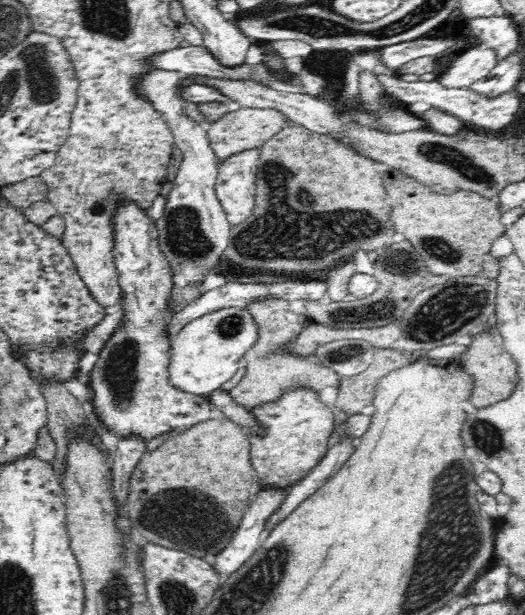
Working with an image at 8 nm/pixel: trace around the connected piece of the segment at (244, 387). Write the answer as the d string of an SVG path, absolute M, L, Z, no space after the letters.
M261 297L249 303L245 309L253 316L259 331L257 331L255 345L242 357L245 366L243 377L229 391L238 404L253 409L253 407L259 407L261 403L277 401L285 391L291 391L291 389L312 389L319 393L329 385L336 388L340 385L342 377L337 372L321 363L312 363L308 356L292 353L287 348L289 344L297 341L302 329L305 329L309 323L313 323L306 313L305 301Z

